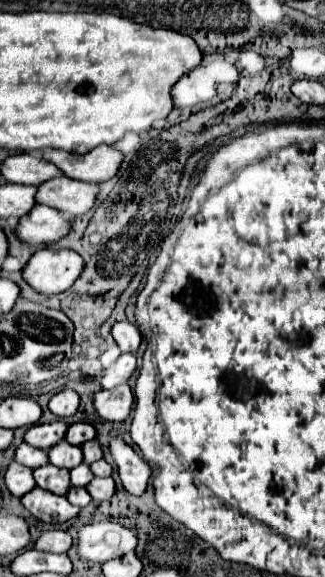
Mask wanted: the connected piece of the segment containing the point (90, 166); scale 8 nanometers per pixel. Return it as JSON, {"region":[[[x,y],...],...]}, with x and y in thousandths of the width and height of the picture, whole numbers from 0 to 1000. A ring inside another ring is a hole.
{"region":[[[302,251],[265,269],[203,265],[185,258],[135,258],[129,272],[191,293],[203,307],[265,317],[314,317],[345,310],[382,279],[375,262],[338,251]]]}

